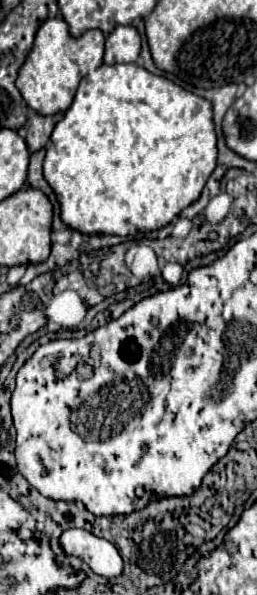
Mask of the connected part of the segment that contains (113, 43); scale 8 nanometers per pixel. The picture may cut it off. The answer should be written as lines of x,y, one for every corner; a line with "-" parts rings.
117,26
105,42
105,64
135,62
141,54
141,36
135,26

